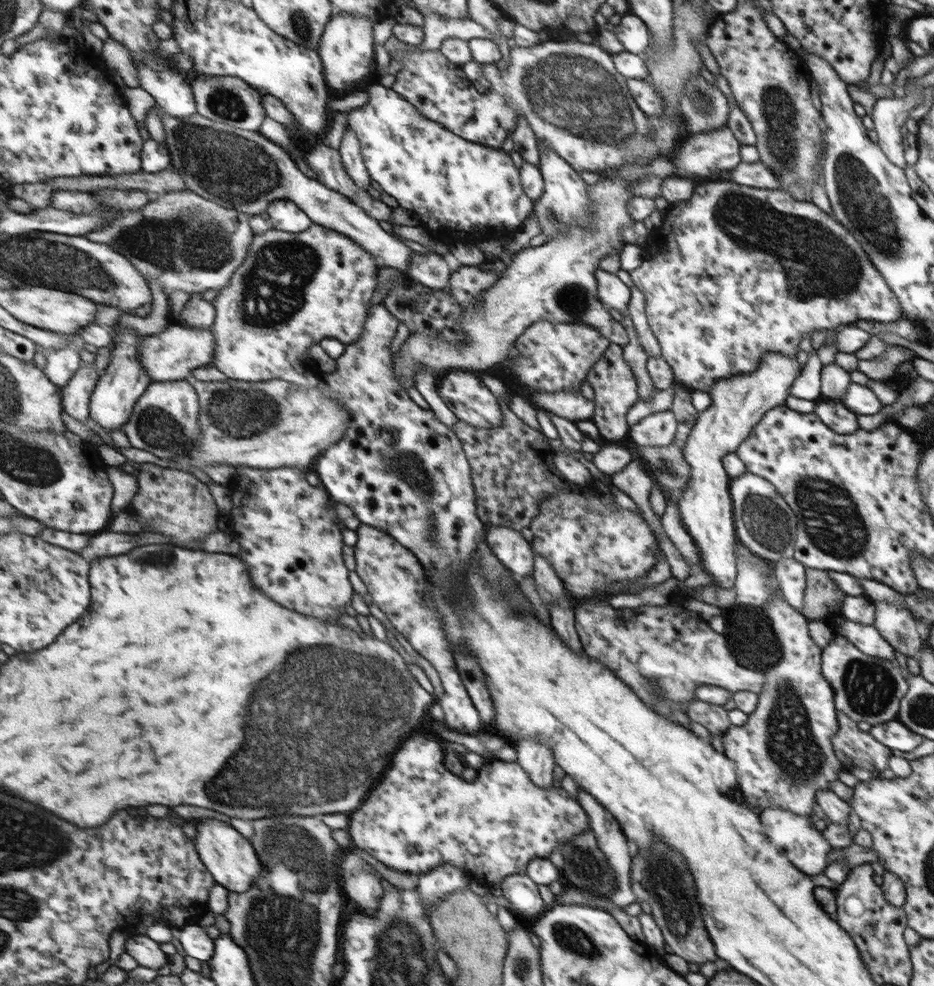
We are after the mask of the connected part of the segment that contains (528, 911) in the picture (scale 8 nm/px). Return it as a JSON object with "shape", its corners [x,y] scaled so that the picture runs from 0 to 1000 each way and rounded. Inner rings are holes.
{"shape":[[[563,886],[542,888],[533,898],[533,902],[533,907],[561,929],[577,929],[585,922],[575,897]]]}

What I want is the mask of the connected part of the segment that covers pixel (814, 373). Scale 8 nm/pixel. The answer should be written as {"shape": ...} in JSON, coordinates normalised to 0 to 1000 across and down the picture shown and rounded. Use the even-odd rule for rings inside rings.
{"shape":[[[873,355],[869,360],[864,360],[864,366],[860,373],[857,373],[855,381],[845,390],[844,401],[875,408],[879,404],[877,384],[879,371]]]}

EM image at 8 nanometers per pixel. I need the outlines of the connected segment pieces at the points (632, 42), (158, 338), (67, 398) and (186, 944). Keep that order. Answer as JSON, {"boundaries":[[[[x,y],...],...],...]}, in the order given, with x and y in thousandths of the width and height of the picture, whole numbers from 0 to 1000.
{"boundaries":[[[[676,12],[665,16],[663,24],[657,26],[658,38],[666,45],[669,52],[678,55],[687,55],[695,49],[697,35],[690,22]]],[[[183,328],[182,332],[170,339],[163,339],[153,342],[150,345],[150,352],[148,353],[151,368],[157,374],[160,382],[164,386],[171,385],[204,385],[207,376],[217,371],[226,370],[229,368],[231,362],[231,343],[228,339],[227,332],[225,333],[207,333],[196,329]]],[[[100,371],[87,373],[80,377],[80,382],[67,394],[69,416],[87,429],[97,423],[96,406],[107,381],[107,376]]],[[[211,936],[200,937],[191,943],[191,953],[200,969],[223,976],[231,968],[231,955],[224,951],[219,940]]]]}

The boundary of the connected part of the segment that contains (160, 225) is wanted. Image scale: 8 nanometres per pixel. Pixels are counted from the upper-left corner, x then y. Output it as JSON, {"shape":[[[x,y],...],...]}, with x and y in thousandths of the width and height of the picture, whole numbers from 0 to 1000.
{"shape":[[[202,192],[186,193],[176,198],[167,198],[155,211],[133,216],[117,231],[97,235],[92,241],[106,247],[117,247],[123,256],[140,264],[157,284],[169,284],[177,297],[187,294],[202,298],[215,298],[221,294],[236,296],[241,290],[248,288],[249,279],[253,279],[254,273],[260,271],[267,252],[270,252],[274,235],[271,235],[270,227],[267,227],[268,220]]]}

